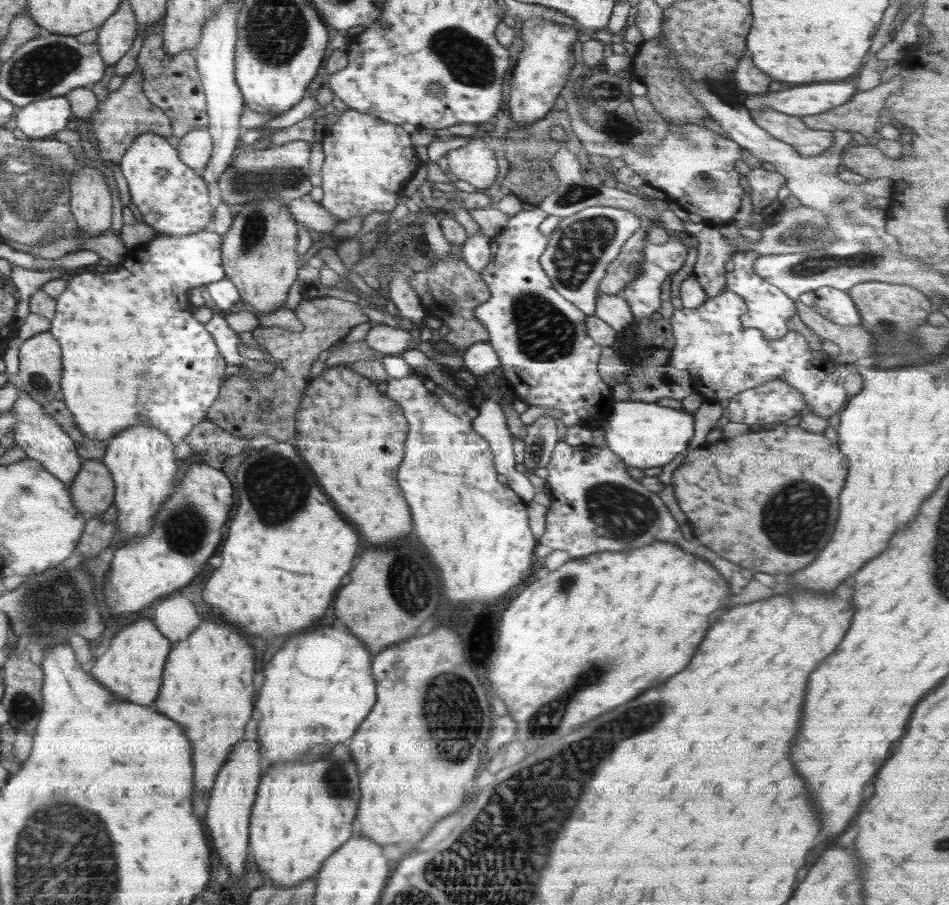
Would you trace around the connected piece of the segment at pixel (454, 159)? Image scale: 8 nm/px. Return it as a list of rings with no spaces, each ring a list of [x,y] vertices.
[[[472,138],[470,144],[451,150],[446,160],[448,172],[478,190],[489,189],[496,180],[498,161],[483,138]]]

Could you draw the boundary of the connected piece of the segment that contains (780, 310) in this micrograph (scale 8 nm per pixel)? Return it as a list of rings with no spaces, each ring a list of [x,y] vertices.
[[[747,250],[746,252],[735,252],[732,257],[733,270],[725,273],[725,286],[734,293],[744,298],[746,303],[746,312],[740,318],[740,322],[744,328],[756,328],[764,330],[764,337],[766,339],[783,338],[784,334],[788,333],[786,321],[797,314],[796,304],[794,301],[784,294],[780,288],[770,284],[764,280],[762,276],[758,276],[756,272],[752,271],[754,260],[759,256],[755,250]]]

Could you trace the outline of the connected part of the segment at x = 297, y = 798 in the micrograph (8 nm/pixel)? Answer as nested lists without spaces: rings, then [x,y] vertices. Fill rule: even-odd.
[[[340,744],[332,754],[330,758],[322,758],[322,760],[314,760],[314,762],[282,762],[282,764],[274,764],[266,768],[266,772],[261,774],[259,780],[256,800],[254,807],[251,810],[249,818],[249,845],[252,846],[252,858],[259,870],[262,870],[264,878],[267,882],[272,882],[274,886],[296,886],[308,878],[315,876],[317,872],[322,868],[324,860],[327,860],[328,856],[338,850],[340,846],[346,844],[350,838],[354,835],[354,819],[356,818],[356,809],[358,807],[358,800],[360,800],[360,776],[356,776],[356,766],[348,754],[348,748],[346,744]]]

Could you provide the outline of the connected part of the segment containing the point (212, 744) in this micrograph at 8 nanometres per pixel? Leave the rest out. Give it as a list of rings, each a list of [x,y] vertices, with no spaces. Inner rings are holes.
[[[220,618],[200,622],[186,640],[171,648],[164,666],[160,698],[156,698],[158,714],[174,720],[186,730],[192,742],[194,789],[206,796],[234,744],[245,740],[244,726],[250,722],[255,702],[252,700],[254,654],[250,644],[232,626],[218,622]]]

